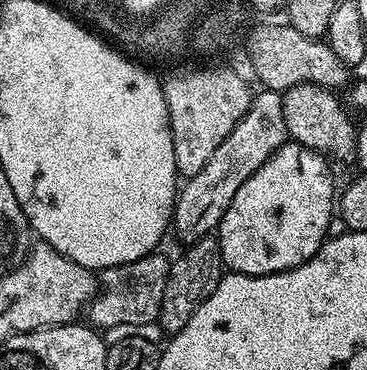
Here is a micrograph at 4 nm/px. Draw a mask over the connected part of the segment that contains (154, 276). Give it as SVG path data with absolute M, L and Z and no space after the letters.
M155 250L149 256L141 256L136 262L101 269L100 291L88 305L91 325L102 329L118 328L121 324L153 325L157 321L171 265L171 261L165 260L160 253L161 251Z

